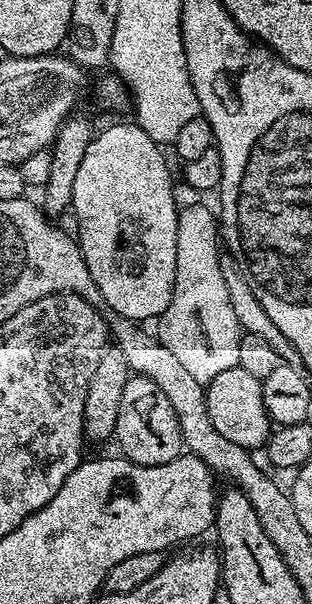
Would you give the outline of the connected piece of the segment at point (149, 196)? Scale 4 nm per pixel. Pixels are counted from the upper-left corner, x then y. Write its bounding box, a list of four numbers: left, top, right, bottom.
[71,122,178,322]

